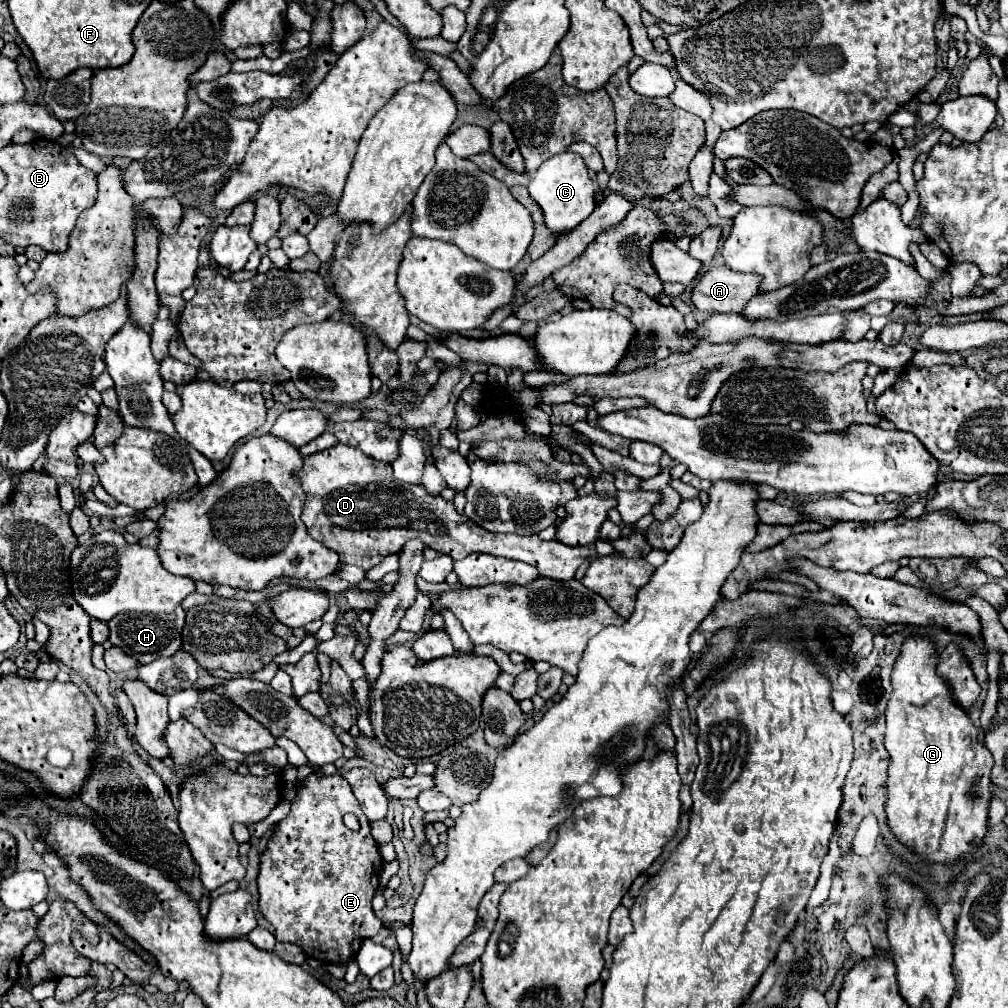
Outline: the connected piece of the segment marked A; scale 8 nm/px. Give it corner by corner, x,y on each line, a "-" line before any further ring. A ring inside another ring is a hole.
715,266
695,282
691,302
703,312
743,312
743,306
755,296
759,282
761,278
755,274

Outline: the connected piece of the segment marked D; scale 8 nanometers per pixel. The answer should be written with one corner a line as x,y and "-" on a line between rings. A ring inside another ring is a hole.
337,444
307,456
299,480
307,496
301,520
311,538
335,550
341,564
355,564
363,570
371,570
385,556
397,554
411,538
423,540
429,548
453,560
461,560
473,552
521,560
535,566
541,576
553,580
571,580
583,562
597,558
589,546
569,548
557,540
545,542
539,536
487,532
467,516
459,516
451,502
441,496
429,496
421,484
399,484
389,464
371,460
351,446

